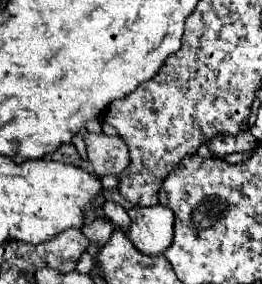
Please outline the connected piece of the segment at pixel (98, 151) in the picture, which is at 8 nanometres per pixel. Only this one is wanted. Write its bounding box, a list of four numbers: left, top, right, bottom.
[86,133,130,177]

